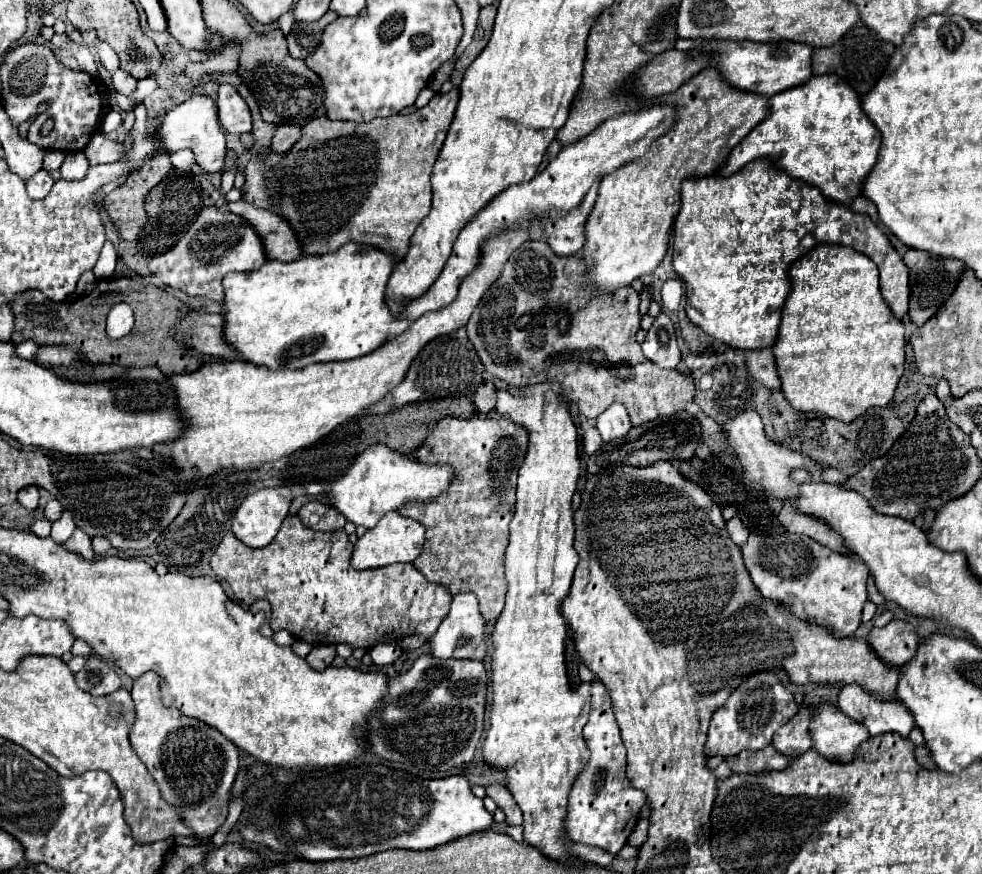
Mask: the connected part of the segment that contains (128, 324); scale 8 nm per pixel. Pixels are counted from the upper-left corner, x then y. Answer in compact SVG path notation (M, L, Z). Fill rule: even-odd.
M116 303L110 313L108 313L108 335L112 339L120 339L124 337L134 325L134 315L132 315L132 307L128 303Z

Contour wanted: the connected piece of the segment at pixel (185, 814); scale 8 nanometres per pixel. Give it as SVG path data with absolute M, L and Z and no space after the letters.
M154 671L134 681L132 699L136 705L136 721L130 729L130 743L156 779L164 799L180 811L186 825L196 831L196 837L206 839L226 821L230 787L240 767L240 751L214 727L184 717L180 711L170 711L162 703L160 681Z

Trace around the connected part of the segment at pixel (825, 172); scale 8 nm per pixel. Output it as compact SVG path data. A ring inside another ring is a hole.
M814 75L810 83L804 83L802 87L792 87L790 91L774 95L770 99L770 107L772 107L772 113L762 121L762 125L754 127L742 139L742 143L738 143L732 149L730 157L718 169L718 173L732 175L734 171L742 169L746 163L754 159L772 157L788 175L794 175L796 179L802 179L818 187L826 197L838 203L852 205L852 201L862 195L862 183L868 177L868 173L874 169L874 163L878 161L880 143L882 143L880 131L864 113L858 93L836 75Z

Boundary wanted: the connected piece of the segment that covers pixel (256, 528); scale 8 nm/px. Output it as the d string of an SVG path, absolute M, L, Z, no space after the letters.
M266 487L266 489L250 493L242 501L242 505L238 507L232 519L232 533L248 547L266 547L278 533L280 523L286 519L290 501L292 501L292 493L288 487Z

